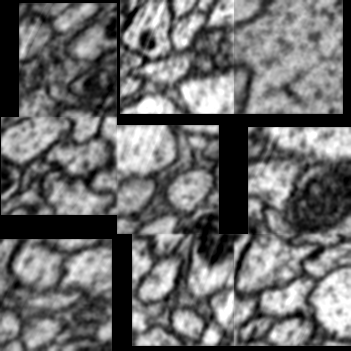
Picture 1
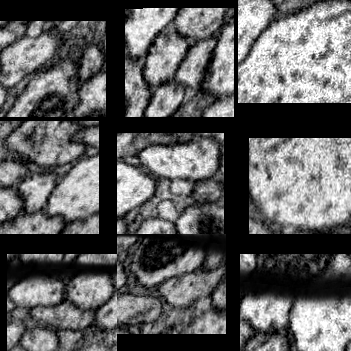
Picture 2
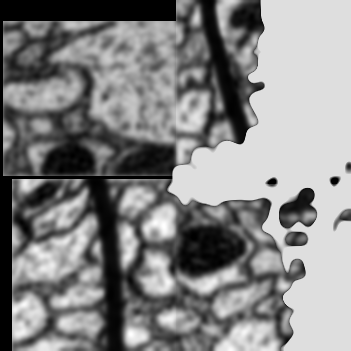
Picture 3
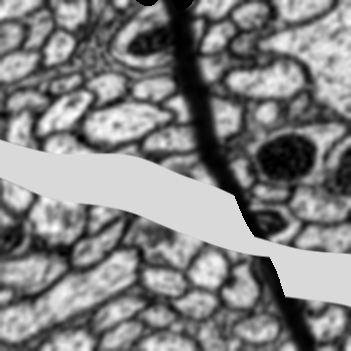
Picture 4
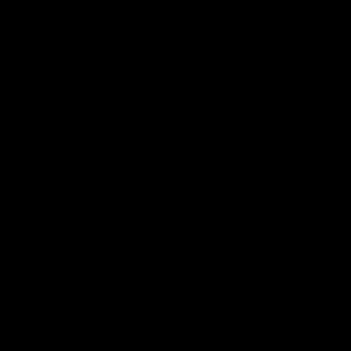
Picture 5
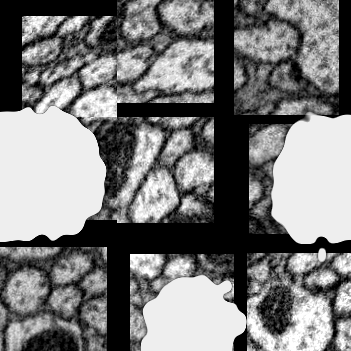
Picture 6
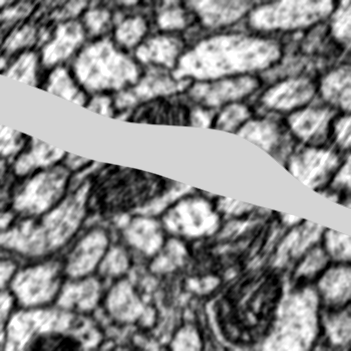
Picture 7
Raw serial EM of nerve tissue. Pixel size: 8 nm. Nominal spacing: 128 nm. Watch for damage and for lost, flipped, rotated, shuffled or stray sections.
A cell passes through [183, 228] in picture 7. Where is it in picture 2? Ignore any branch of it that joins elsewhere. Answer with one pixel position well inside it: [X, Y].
[92, 287]

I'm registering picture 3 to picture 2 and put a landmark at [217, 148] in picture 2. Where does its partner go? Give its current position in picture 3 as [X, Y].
[72, 88]

